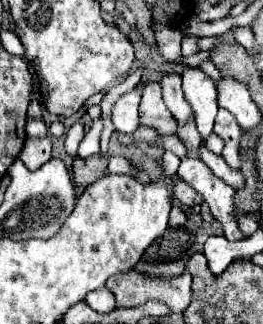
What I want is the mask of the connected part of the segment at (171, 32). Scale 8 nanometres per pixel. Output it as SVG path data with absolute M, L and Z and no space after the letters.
M151 20L151 30L155 32L155 40L157 46L161 50L161 54L169 60L169 62L177 62L181 58L181 32L177 28L159 24L155 20Z

